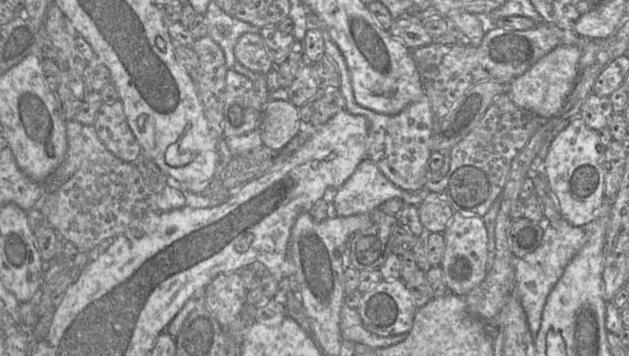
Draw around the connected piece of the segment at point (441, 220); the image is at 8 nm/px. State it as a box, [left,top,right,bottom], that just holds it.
[418,192,455,233]

